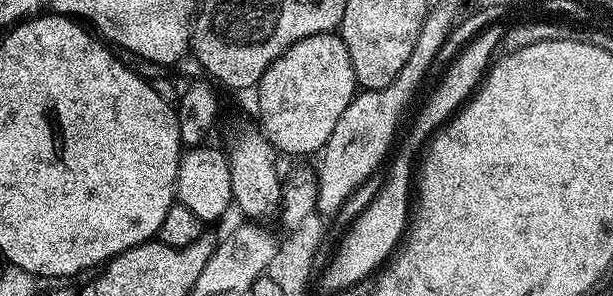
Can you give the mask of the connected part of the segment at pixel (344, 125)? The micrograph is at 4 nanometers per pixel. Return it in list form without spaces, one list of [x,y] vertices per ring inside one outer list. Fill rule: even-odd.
[[[419,57],[405,59],[405,67],[397,71],[393,83],[383,89],[365,89],[356,92],[355,98],[345,107],[341,119],[337,119],[337,127],[333,127],[333,135],[325,143],[325,147],[317,154],[319,166],[315,173],[319,183],[315,188],[315,208],[324,218],[330,219],[375,172],[388,160],[393,146],[396,144],[395,132],[399,129],[399,120],[411,101],[411,96],[419,89],[419,84],[426,82],[430,65],[427,57],[419,61]]]

